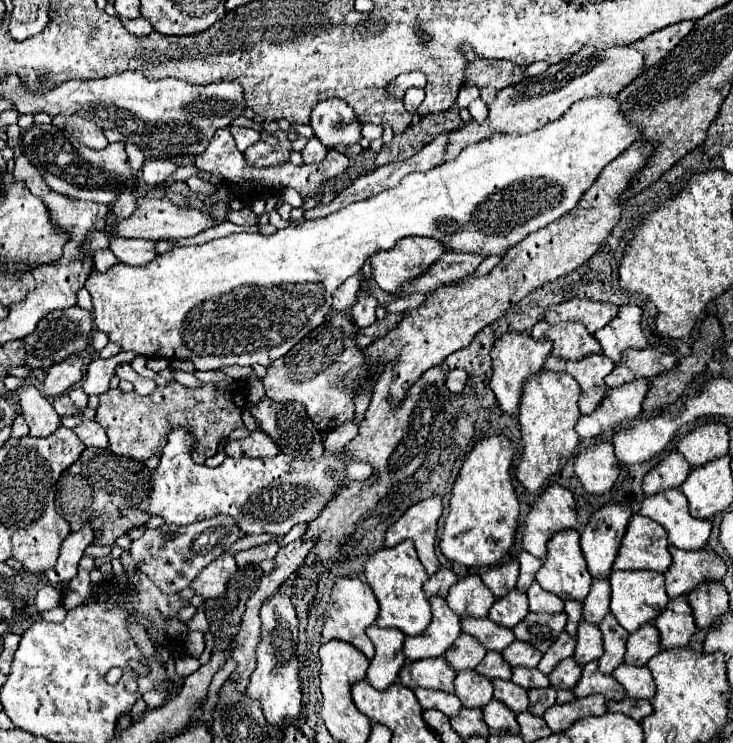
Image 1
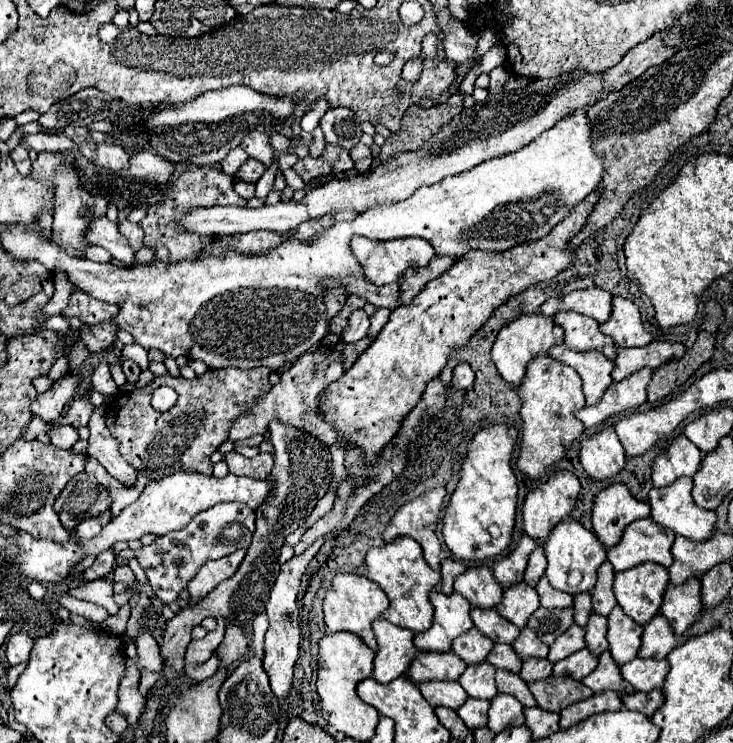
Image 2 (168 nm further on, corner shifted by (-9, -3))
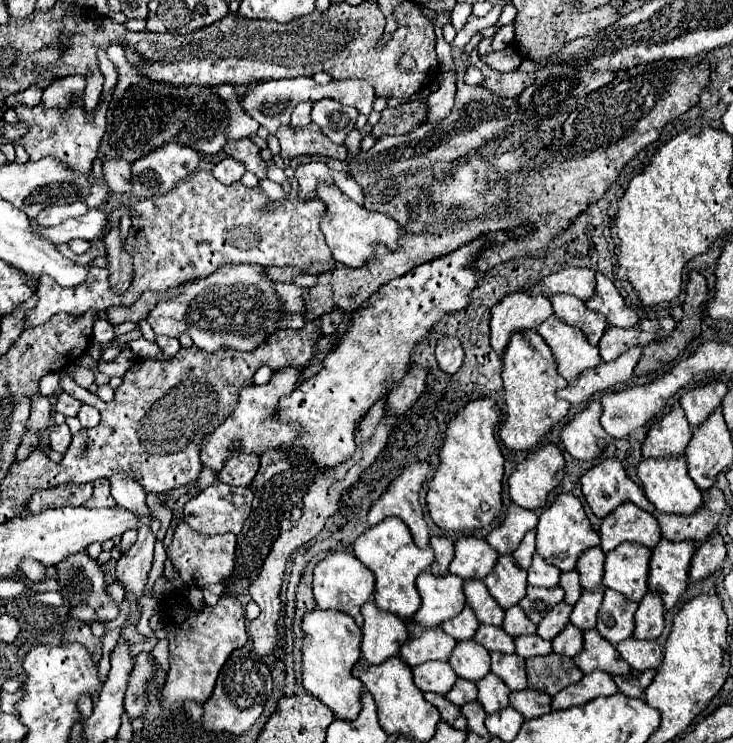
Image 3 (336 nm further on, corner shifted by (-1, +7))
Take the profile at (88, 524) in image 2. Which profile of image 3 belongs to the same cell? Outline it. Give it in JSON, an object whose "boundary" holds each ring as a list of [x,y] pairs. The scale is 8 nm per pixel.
{"boundary":[[[99,478],[93,482],[95,492],[93,496],[85,502],[85,508],[111,508],[117,506],[113,496],[109,494],[109,478]]]}

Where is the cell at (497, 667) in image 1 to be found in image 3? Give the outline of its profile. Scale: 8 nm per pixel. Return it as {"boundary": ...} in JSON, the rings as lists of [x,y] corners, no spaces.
{"boundary":[[[481,624],[477,634],[475,634],[475,640],[485,646],[489,652],[497,650],[497,652],[503,652],[503,654],[511,654],[515,652],[515,644],[513,644],[513,638],[501,628],[501,626],[487,626],[487,624]]]}

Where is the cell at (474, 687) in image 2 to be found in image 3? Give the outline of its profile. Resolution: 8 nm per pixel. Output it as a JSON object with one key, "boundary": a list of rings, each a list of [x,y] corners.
{"boundary":[[[475,640],[457,642],[449,658],[449,664],[459,678],[477,682],[489,674],[489,652],[483,646],[479,646]]]}

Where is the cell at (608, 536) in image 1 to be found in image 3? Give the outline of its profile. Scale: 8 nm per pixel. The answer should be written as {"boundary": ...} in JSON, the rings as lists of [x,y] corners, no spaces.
{"boundary":[[[607,458],[589,468],[581,478],[581,486],[585,500],[599,518],[605,518],[623,502],[647,502],[643,490],[627,478],[627,472],[617,458]]]}

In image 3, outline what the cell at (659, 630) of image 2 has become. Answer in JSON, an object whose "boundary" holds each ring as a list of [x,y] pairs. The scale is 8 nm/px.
{"boundary":[[[647,592],[643,600],[639,602],[639,608],[635,612],[635,632],[633,636],[639,640],[649,640],[649,638],[659,638],[659,634],[665,628],[663,620],[665,608],[663,600],[655,592]]]}

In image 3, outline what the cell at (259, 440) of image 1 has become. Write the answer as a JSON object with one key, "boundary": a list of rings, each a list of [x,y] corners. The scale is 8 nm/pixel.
{"boundary":[[[231,454],[223,470],[217,474],[217,480],[229,486],[249,486],[259,470],[257,454]]]}

